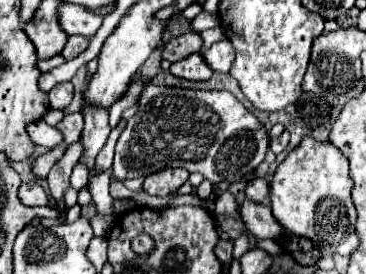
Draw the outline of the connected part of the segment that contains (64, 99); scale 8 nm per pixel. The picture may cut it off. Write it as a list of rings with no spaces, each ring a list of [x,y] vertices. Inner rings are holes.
[[[70,81],[60,83],[58,87],[54,87],[54,89],[48,93],[48,97],[50,97],[50,107],[52,107],[52,109],[64,109],[66,105],[70,105],[72,95],[74,95],[72,83],[70,83]]]

